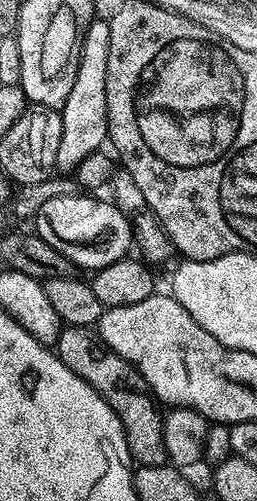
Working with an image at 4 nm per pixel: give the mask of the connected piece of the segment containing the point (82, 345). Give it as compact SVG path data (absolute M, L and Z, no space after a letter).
M65 326L58 340L56 352L64 367L68 367L68 371L80 375L80 379L84 379L84 383L88 383L106 400L108 407L116 411L124 427L130 461L139 466L167 464L162 426L163 410L156 404L155 398L147 392L146 380L134 366L104 345L101 337L90 327Z

